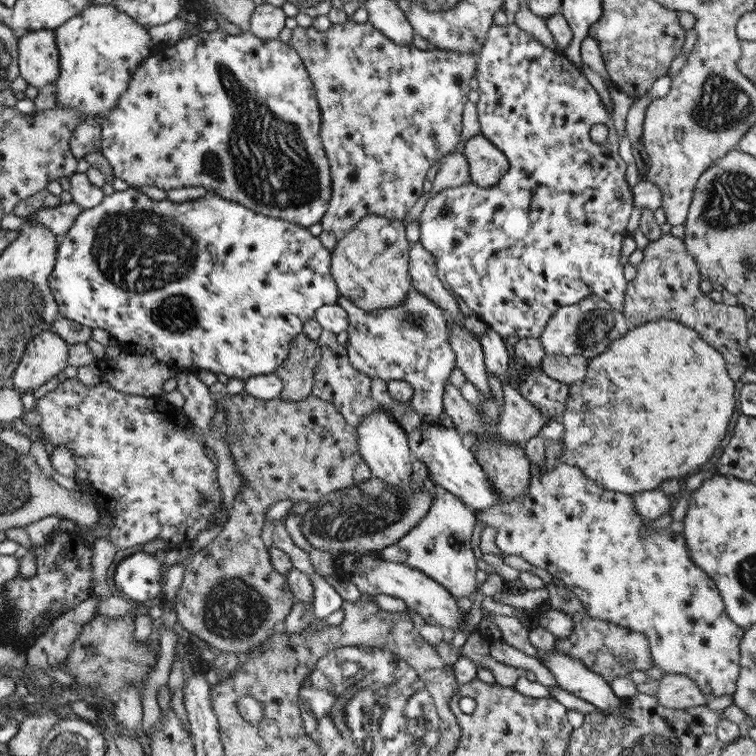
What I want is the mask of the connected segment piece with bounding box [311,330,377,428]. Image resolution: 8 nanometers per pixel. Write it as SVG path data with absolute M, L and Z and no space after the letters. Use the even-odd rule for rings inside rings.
M323 330L317 344L322 352L322 357L314 370L313 392L311 395L336 404L346 422L356 428L364 415L376 411L377 404L371 395L371 378L359 372L350 363L346 348L337 342L335 332Z

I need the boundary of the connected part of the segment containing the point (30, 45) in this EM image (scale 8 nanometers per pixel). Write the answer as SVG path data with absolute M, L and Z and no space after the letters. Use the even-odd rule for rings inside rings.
M40 29L27 31L21 38L21 76L29 85L46 87L61 74L61 56L56 33Z

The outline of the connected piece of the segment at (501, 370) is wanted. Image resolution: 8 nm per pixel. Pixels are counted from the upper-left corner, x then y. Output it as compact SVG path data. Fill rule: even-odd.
M490 326L485 328L483 336L479 338L479 344L485 357L484 366L487 368L487 373L497 376L503 382L502 386L507 384L509 382L508 364L512 352L506 340L502 339Z

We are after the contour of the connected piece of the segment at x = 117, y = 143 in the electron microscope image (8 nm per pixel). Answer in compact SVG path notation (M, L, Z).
M236 30L199 31L196 35L179 40L170 46L161 45L160 50L150 56L148 60L138 67L130 79L126 92L122 92L117 107L112 108L101 122L102 138L101 153L108 160L110 172L113 178L124 180L133 188L140 186L154 186L160 190L172 190L172 188L188 188L188 186L203 186L213 190L214 194L225 197L246 208L254 209L254 212L264 216L281 218L293 221L294 224L309 228L321 222L325 216L326 208L329 208L328 200L332 194L330 166L326 160L321 139L322 116L316 100L316 90L310 80L310 76L304 68L301 55L288 42L280 39L262 40L254 36L252 32Z

